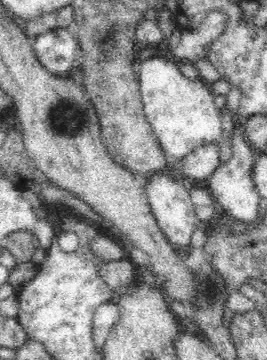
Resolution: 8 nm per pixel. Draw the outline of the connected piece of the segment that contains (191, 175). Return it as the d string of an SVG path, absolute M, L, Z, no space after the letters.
M213 143L202 145L187 153L181 159L183 177L188 177L190 184L198 180L208 180L222 162L220 153L220 147Z

